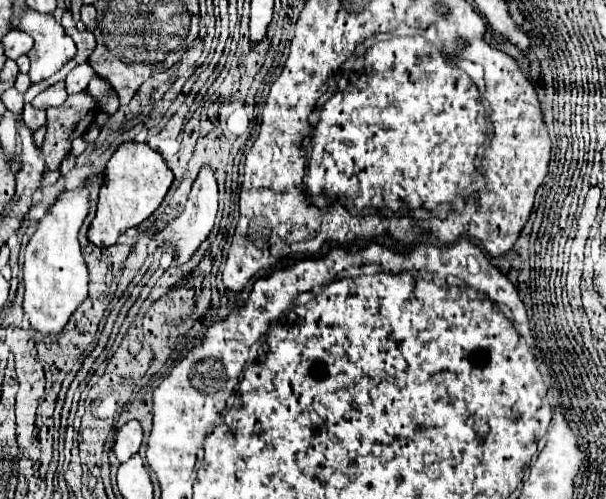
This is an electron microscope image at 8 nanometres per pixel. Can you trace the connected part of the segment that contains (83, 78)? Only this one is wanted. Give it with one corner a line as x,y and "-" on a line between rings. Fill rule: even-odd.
81,63
75,69
69,71
69,75
65,77
65,85
67,85
67,93
81,93
87,89
89,81
95,77
95,71
91,69
89,63

